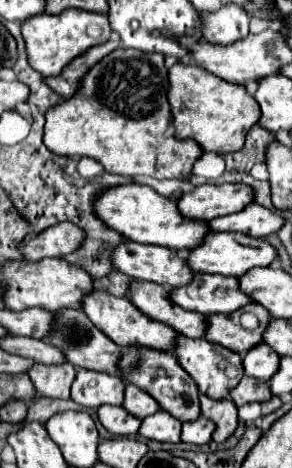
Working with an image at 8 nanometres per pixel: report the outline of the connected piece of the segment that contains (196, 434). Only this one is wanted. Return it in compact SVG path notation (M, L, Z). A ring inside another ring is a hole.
M200 415L200 417L194 419L194 421L182 423L182 441L184 441L184 443L202 445L202 443L208 443L208 441L210 441L212 431L214 431L214 423Z

